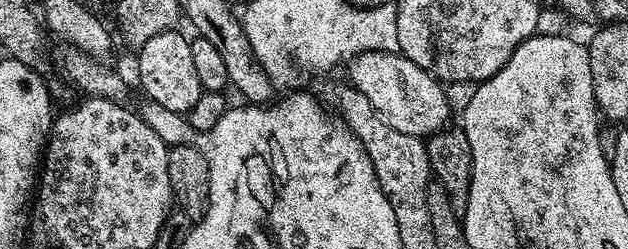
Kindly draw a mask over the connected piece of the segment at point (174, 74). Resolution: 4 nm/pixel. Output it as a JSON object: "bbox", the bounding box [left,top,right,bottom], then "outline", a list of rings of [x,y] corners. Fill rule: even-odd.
{"bbox":[137,29,204,115],"outline":[[[177,29],[165,30],[137,47],[138,82],[149,101],[160,104],[171,112],[185,115],[196,105],[196,100],[200,100],[204,91],[200,79],[196,77],[190,38],[178,33]]]}

